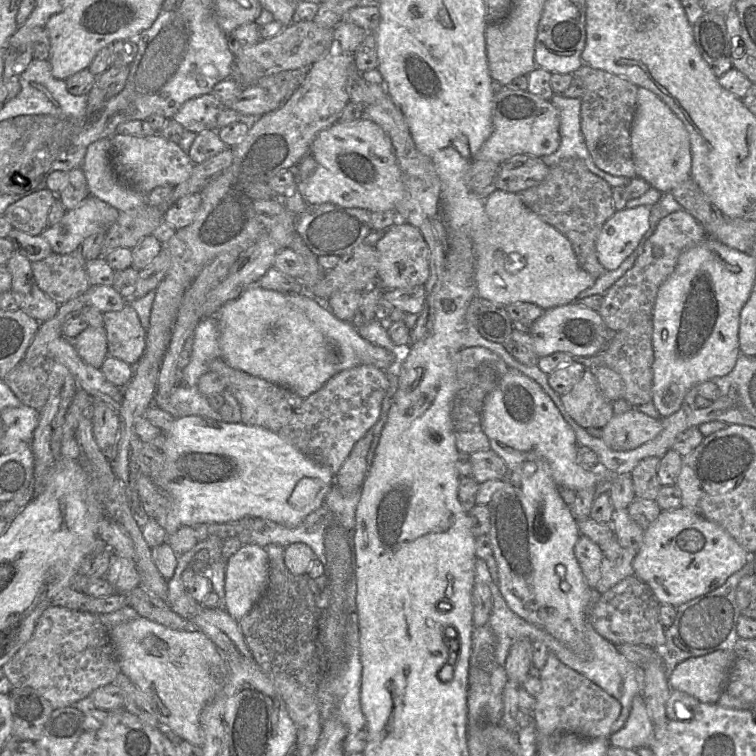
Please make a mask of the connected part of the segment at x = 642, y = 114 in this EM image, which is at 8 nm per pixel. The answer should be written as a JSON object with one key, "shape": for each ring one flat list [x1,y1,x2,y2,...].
{"shape":[[638,87,637,107,631,127,631,151,638,177,661,193,668,193,691,177,689,134,683,122,655,93]]}

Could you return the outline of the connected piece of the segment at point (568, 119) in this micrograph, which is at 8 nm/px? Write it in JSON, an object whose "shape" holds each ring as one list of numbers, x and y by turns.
{"shape":[[555,93,551,103,557,108,560,116,560,145,550,155,541,157,543,162,552,167,569,158,577,158,584,162,593,174,605,180,612,188,626,186,631,179,613,176,599,169,593,162,581,130,581,98,568,98]]}

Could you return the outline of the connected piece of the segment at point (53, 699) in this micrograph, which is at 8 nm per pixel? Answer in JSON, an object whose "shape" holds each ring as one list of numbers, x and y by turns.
{"shape":[[55,605,45,609,36,623,31,638,3,666,3,671,13,688,25,686,33,688,51,703,54,710,71,706,88,697,97,688,113,683,121,673,110,631,101,623,98,615]]}

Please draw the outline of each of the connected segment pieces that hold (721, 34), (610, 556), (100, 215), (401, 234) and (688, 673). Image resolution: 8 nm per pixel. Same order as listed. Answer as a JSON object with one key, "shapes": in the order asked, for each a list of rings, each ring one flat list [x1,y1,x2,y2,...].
{"shapes":[[[704,11,693,30,696,46,717,78,733,67,725,16]],[[615,535,600,548,603,553,601,578,595,588,603,594,621,580,634,575,632,562,636,552,633,549,622,547]],[[90,195,77,207,67,210,57,224,48,226,41,235,50,244,52,252,68,254,80,248,82,242,91,234,99,230,108,230,120,214,116,208]],[[398,219,375,244,379,256,378,281,384,289,406,289,425,285,428,280,429,248,421,231]],[[723,650,688,658,669,674,669,684,672,689,690,694,699,702,715,704,724,692,736,659,734,651]]]}

